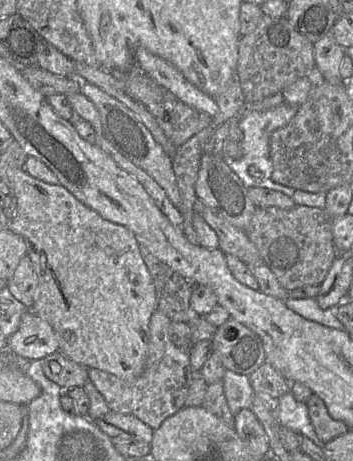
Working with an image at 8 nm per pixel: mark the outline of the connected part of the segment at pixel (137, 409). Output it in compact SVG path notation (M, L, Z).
M156 310L149 321L149 348L145 368L141 375L122 379L108 372L90 368L88 376L96 389L104 397L113 412L133 415L157 430L168 417L185 406L185 400L193 373L189 350L178 348L169 337L171 320L161 311Z

